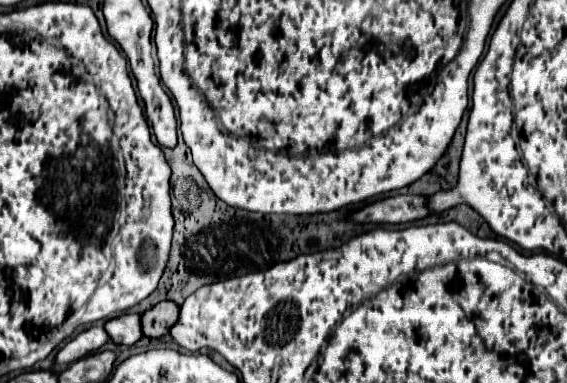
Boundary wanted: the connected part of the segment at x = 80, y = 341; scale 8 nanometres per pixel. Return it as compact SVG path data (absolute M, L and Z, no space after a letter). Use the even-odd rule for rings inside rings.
M102 324L92 326L84 332L80 332L76 338L72 338L56 356L58 364L72 364L88 354L94 354L96 350L100 350L106 342L110 342L108 332L104 330Z

